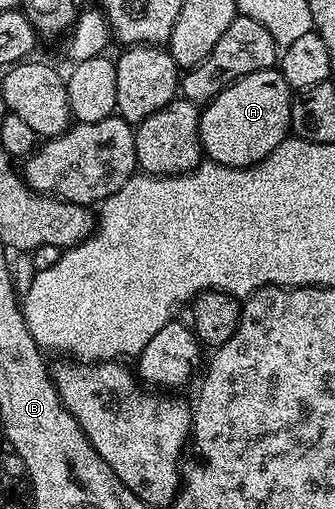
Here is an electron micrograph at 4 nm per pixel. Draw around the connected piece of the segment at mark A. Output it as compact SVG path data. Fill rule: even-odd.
M267 68L261 72L246 74L241 78L241 80L235 80L235 82L233 82L230 87L222 89L221 92L218 93L218 95L216 95L216 97L213 98L208 104L203 105L202 111L200 113L200 147L202 149L203 155L207 157L207 159L213 164L221 164L222 166L230 166L231 168L249 168L251 164L262 162L289 135L292 126L293 99L293 89L288 87L286 78L276 68Z

